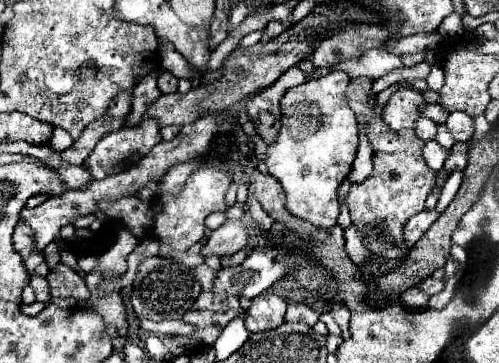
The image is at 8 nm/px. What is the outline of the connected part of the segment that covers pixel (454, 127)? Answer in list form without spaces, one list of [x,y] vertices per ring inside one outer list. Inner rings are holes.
[[[455,112],[447,118],[445,122],[447,130],[451,132],[451,136],[455,138],[455,142],[467,142],[469,140],[469,131],[470,134],[474,134],[474,122],[473,118],[468,114],[463,114],[463,112]],[[453,116],[459,116],[459,118],[453,118]],[[465,116],[465,118],[463,118]]]

